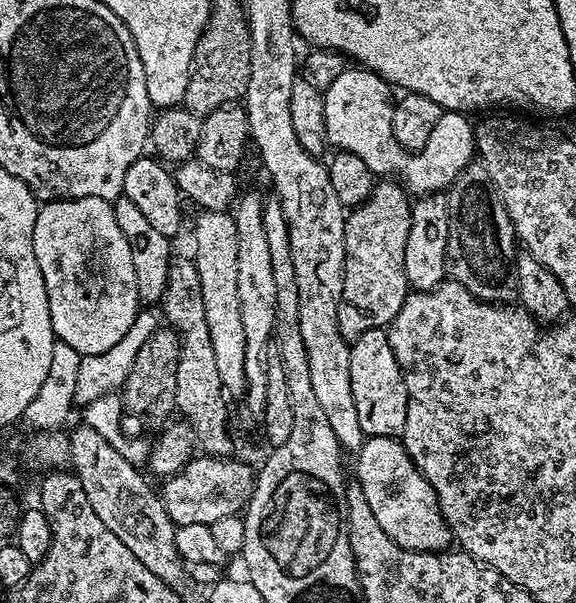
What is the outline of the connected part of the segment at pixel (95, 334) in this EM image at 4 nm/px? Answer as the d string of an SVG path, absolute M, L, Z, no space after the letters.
M70 198L44 203L37 211L33 247L35 260L39 260L39 272L43 272L43 284L47 288L54 335L82 356L107 352L107 348L119 344L127 328L131 328L131 320L135 320L139 299L135 264L131 264L131 248L119 224L115 224L112 205L104 198Z

